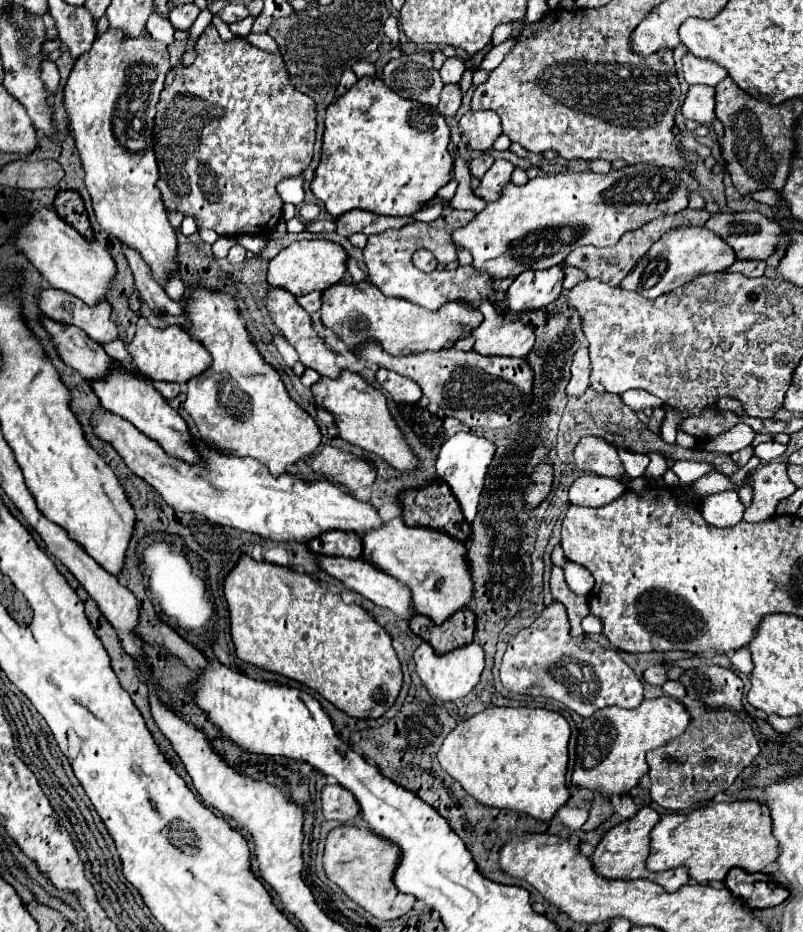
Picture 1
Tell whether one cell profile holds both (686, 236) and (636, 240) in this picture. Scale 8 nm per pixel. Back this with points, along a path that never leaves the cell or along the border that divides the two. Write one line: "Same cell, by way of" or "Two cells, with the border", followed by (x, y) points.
Two cells, with the border (620, 285), (620, 282), (632, 270), (636, 262), (648, 252), (649, 247), (654, 242), (657, 242), (664, 232), (682, 226), (705, 227)

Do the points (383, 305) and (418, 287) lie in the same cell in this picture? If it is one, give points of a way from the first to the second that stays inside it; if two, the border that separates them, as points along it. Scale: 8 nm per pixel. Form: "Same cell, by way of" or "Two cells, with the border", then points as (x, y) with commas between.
Two cells, with the border (370, 281), (373, 285), (380, 288), (386, 296), (403, 298), (405, 301), (413, 302), (415, 305), (423, 306), (425, 309), (433, 311)

